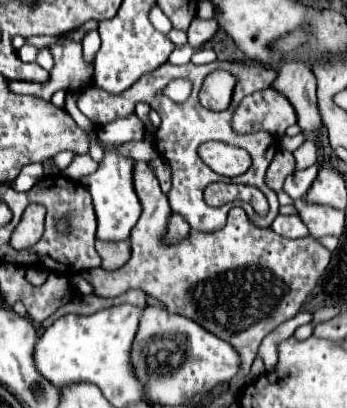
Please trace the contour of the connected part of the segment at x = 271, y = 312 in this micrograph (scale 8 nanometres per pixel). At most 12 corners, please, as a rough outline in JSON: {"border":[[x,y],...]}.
{"border":[[149,162],[125,266],[95,296],[139,288],[241,354],[297,316],[331,252],[231,208],[217,232],[165,242]]}

